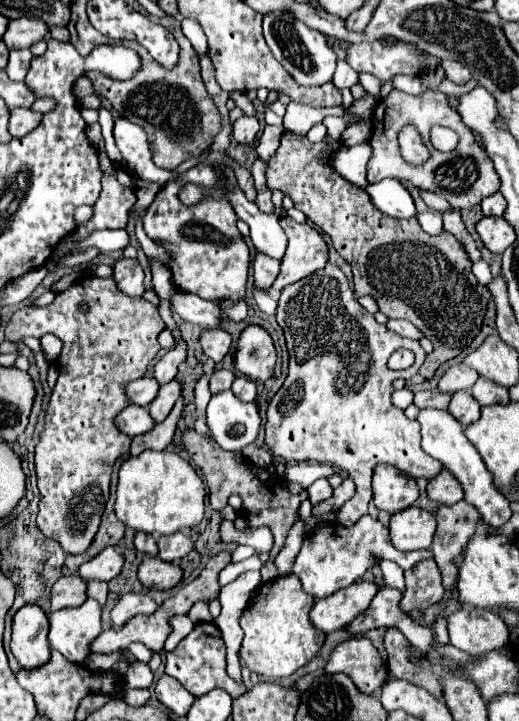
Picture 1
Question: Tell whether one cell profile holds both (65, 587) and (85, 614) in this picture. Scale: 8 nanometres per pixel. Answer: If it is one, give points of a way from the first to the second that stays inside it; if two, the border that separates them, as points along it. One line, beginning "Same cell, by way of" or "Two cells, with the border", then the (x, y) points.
Two cells, with the border (51, 612), (59, 611), (60, 609), (65, 608), (79, 607), (87, 601), (87, 598)

